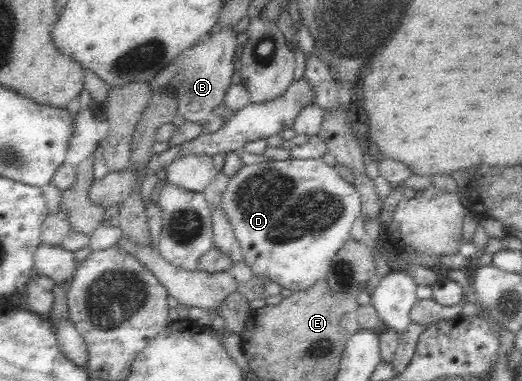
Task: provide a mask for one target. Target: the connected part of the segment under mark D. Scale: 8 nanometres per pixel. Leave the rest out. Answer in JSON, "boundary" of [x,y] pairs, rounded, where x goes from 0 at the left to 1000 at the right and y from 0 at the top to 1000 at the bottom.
{"boundary":[[[619,417],[502,423],[469,430],[437,467],[421,520],[421,546],[444,593],[464,675],[487,724],[517,735],[540,759],[582,764],[630,719],[644,667],[672,630],[672,598],[692,559],[692,525],[680,488],[659,475],[640,436]]]}

